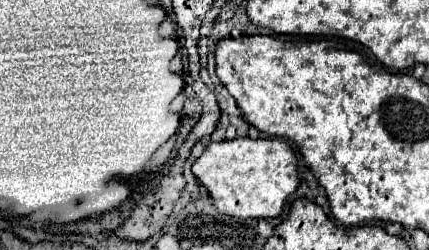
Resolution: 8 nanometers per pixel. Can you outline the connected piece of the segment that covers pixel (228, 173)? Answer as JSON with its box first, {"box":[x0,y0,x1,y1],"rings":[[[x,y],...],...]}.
{"box":[193,138,299,218],"rings":[[[235,138],[235,140],[223,140],[223,142],[211,142],[205,152],[195,160],[193,174],[197,180],[207,188],[209,196],[215,200],[215,208],[221,214],[235,216],[235,218],[277,218],[283,214],[283,208],[287,204],[287,198],[297,190],[299,186],[299,170],[297,170],[297,158],[291,150],[291,146],[285,140],[251,140],[251,138]]]}

